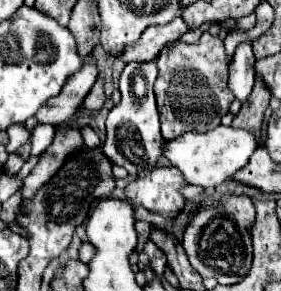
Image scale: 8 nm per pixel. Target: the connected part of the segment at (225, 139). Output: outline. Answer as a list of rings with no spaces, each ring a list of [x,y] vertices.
[[[217,126],[209,132],[185,132],[179,138],[165,142],[163,156],[177,166],[189,184],[199,184],[203,188],[215,188],[223,180],[239,172],[257,150],[257,138],[253,130],[241,130],[233,126]]]

